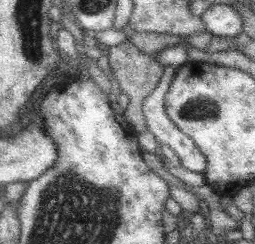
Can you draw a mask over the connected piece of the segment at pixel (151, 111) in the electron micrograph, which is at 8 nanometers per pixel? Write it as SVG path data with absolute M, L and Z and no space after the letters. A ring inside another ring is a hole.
M165 66L165 74L159 86L152 95L144 100L145 119L150 132L158 141L158 145L169 147L186 170L205 175L208 171L207 156L196 146L196 142L188 134L178 128L167 112L167 93L170 91L178 70L179 68L176 66Z

